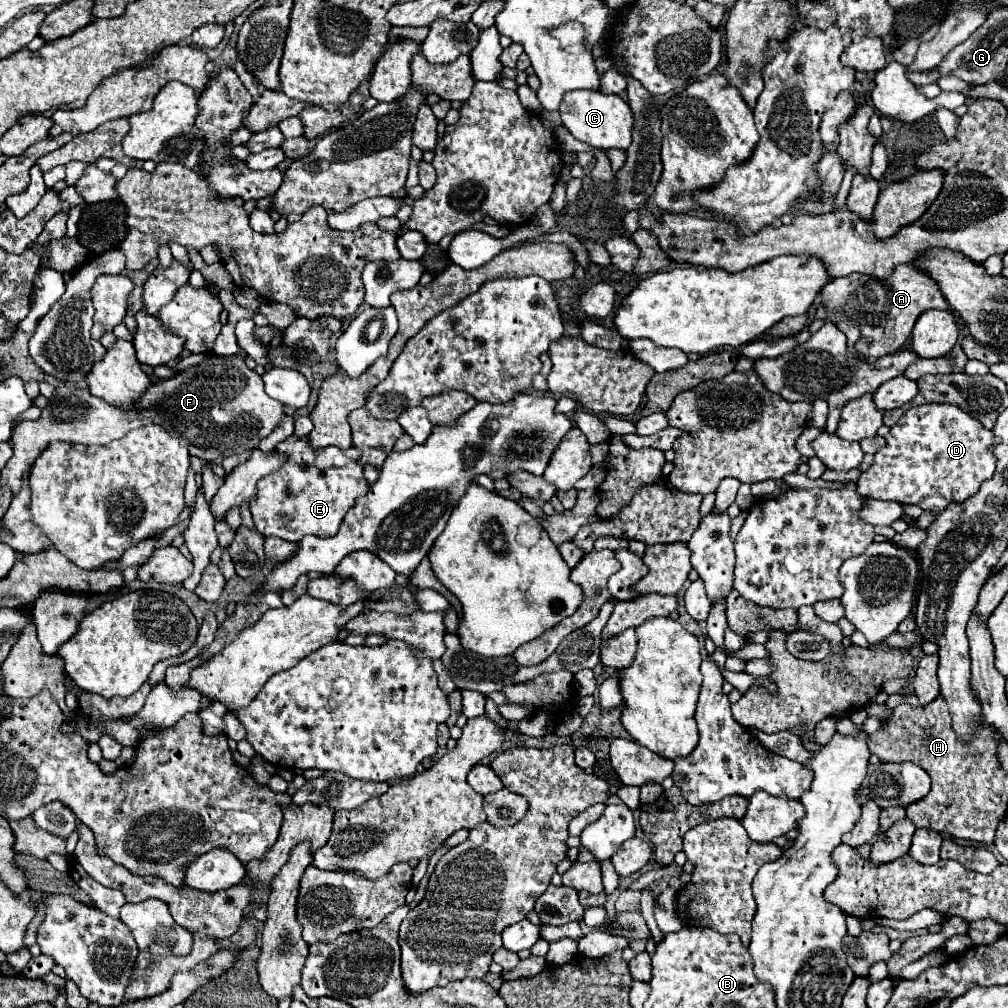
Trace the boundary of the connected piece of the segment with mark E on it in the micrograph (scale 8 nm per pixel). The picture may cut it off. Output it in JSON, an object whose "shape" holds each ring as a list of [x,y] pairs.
{"shape":[[[297,435],[287,437],[275,449],[285,455],[287,461],[257,483],[257,495],[249,503],[255,529],[265,537],[277,535],[295,543],[305,535],[333,537],[345,513],[369,491],[363,467],[359,465],[359,451],[355,447],[343,451],[339,447],[313,449],[309,437]]]}

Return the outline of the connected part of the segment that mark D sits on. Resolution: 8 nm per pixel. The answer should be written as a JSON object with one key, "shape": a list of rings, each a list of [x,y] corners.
{"shape":[[[931,403],[921,407],[911,407],[885,435],[885,447],[875,453],[873,465],[861,473],[857,481],[857,493],[865,499],[885,499],[901,505],[917,505],[923,511],[943,511],[951,503],[963,503],[975,495],[983,481],[991,479],[995,473],[997,457],[993,455],[993,445],[997,445],[991,429],[985,429],[971,415],[961,411],[957,405]]]}

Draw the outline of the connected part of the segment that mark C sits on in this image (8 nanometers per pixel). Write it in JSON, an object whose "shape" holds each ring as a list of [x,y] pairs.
{"shape":[[[581,89],[581,91],[567,91],[563,95],[561,107],[561,121],[563,125],[571,131],[571,135],[579,141],[589,143],[591,147],[599,149],[627,149],[631,145],[631,127],[633,127],[633,117],[629,105],[619,97],[619,95],[605,95],[601,91],[593,89]]]}

